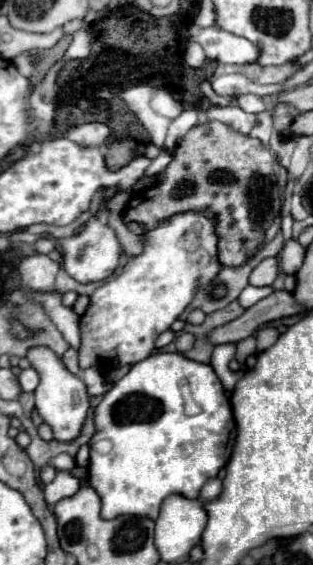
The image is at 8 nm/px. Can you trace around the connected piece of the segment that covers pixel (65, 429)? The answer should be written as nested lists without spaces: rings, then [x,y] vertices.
[[[33,348],[27,352],[27,358],[31,366],[39,372],[39,386],[35,388],[35,408],[41,414],[41,418],[51,426],[53,436],[61,442],[73,442],[85,424],[87,412],[89,412],[89,394],[83,384],[83,380],[69,370],[65,370],[65,364],[61,358],[57,358],[49,348]]]

